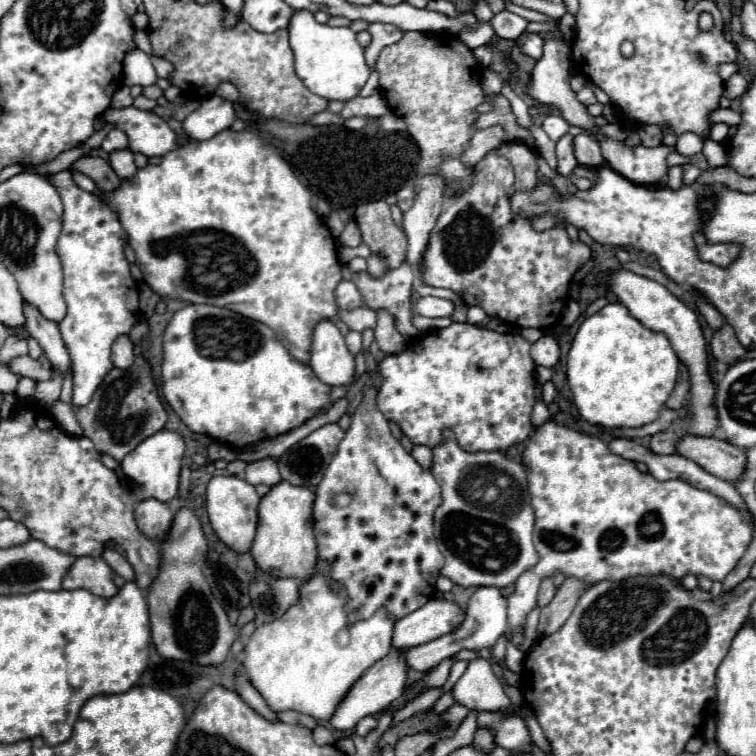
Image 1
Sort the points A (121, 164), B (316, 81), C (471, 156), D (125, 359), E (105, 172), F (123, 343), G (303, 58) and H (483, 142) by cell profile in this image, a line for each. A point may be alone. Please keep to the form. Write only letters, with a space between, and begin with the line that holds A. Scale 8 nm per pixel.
A
B G
C H
D F
E

